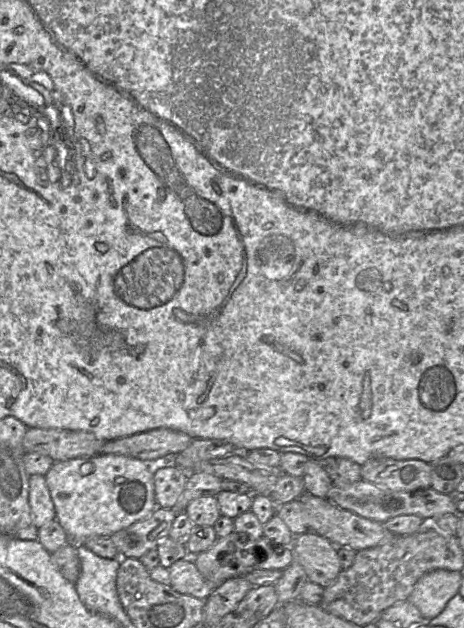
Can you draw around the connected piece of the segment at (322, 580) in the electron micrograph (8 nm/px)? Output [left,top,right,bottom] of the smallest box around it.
[290,531,342,588]

